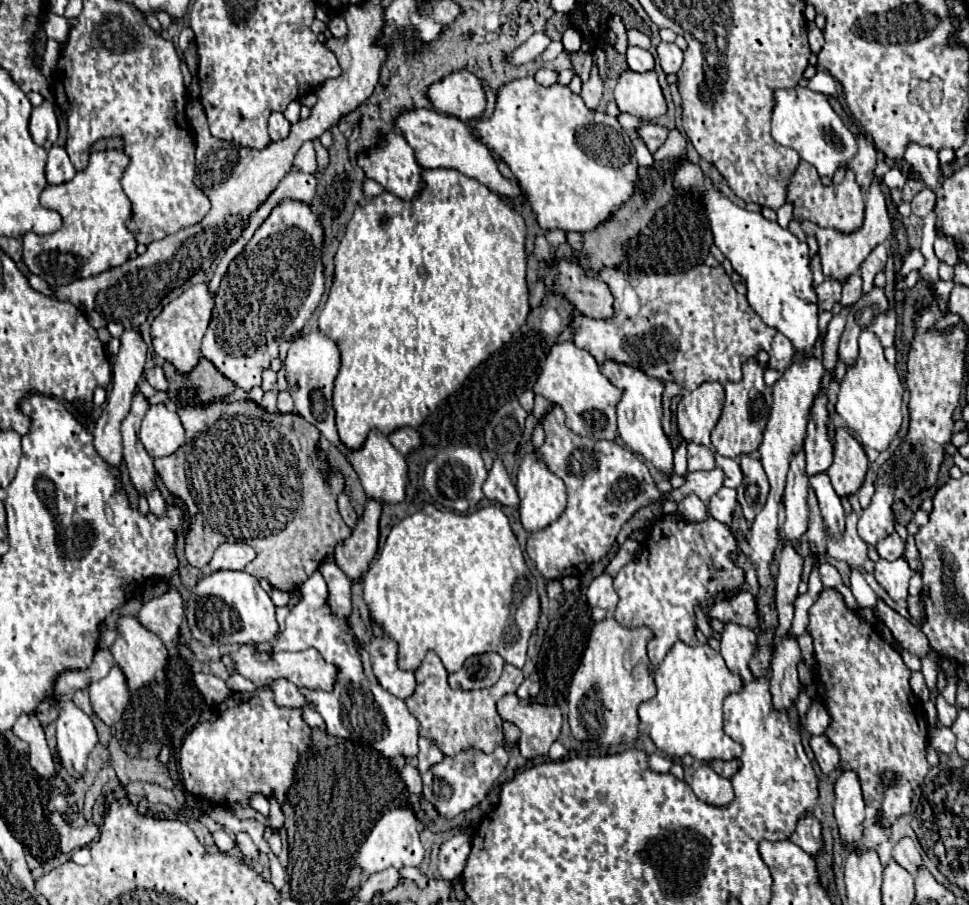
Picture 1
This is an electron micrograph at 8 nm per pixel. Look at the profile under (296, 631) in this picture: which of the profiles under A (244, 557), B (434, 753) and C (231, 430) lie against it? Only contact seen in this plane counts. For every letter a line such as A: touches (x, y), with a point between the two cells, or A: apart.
A: apart
B: touches (417, 746)
C: touches (305, 579)

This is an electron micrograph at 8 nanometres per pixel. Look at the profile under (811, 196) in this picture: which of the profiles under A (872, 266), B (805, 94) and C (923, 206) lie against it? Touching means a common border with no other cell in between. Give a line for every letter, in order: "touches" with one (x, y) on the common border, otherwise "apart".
A: apart
B: touches (813, 166)
C: apart

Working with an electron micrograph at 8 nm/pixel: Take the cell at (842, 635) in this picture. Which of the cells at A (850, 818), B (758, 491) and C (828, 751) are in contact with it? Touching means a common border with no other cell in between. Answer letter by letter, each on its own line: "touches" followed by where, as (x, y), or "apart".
A: touches (859, 782)
B: apart
C: touches (836, 749)

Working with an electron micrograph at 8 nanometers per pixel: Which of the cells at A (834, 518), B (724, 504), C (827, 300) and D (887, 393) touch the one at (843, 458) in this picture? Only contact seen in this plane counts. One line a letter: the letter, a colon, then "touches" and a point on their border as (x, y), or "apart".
A: touches (832, 486)
B: apart
C: apart
D: touches (854, 434)

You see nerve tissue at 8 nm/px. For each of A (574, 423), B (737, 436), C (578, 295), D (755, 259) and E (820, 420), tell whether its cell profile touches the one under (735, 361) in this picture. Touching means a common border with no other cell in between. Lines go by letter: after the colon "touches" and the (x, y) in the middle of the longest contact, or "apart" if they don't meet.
A: touches (586, 350)
B: touches (741, 372)
C: touches (612, 304)
D: touches (759, 314)
E: apart

